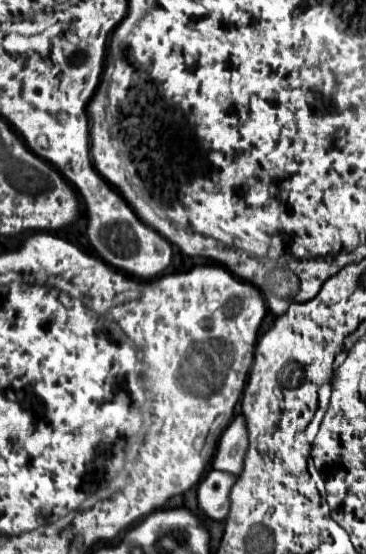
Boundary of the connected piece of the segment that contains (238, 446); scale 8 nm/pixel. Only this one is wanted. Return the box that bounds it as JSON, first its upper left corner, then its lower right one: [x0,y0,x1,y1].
[212,415,246,475]

